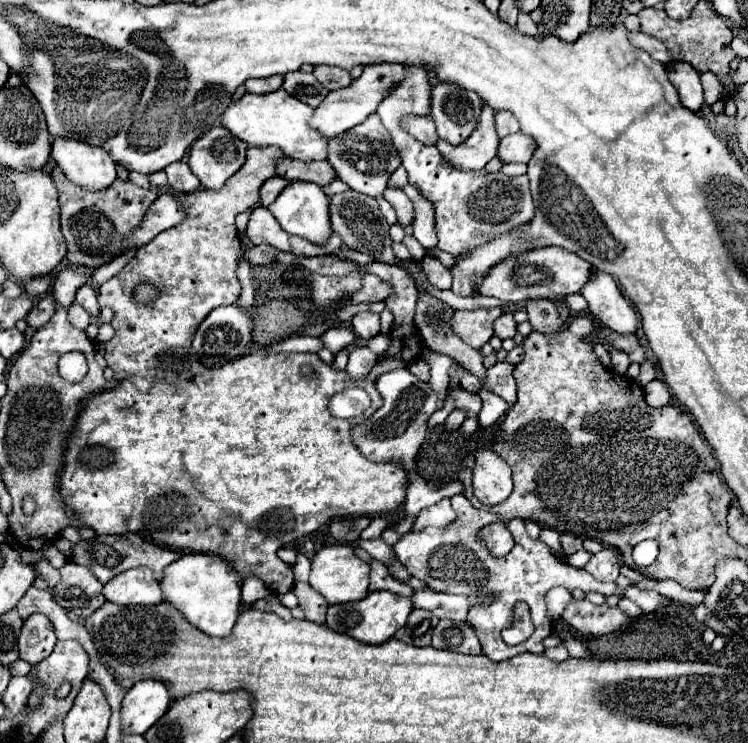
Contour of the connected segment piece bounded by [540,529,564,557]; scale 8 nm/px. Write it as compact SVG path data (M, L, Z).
M542 529L542 533L540 533L540 541L544 541L544 543L552 549L552 553L556 553L558 557L564 555L564 553L562 553L562 547L560 547L560 533L558 533L558 531Z

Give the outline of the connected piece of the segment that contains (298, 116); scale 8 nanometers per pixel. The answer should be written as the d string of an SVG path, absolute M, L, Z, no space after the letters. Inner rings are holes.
M278 89L268 95L252 95L246 93L240 101L232 103L224 115L220 117L220 123L238 139L246 141L250 147L268 147L274 145L284 151L290 159L300 161L322 161L328 159L328 139L322 137L322 133L316 133L308 125L314 109L296 97L288 95L284 89Z

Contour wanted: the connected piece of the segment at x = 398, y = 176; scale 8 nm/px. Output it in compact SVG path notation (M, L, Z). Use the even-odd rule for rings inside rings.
M398 167L398 169L394 171L394 175L390 177L390 181L388 181L388 187L390 187L390 189L394 189L394 187L396 187L396 189L402 189L406 183L408 183L407 172L404 167Z

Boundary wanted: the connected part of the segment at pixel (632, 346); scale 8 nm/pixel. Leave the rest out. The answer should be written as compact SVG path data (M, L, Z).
M612 333L610 335L610 345L618 351L624 351L630 361L636 361L636 363L644 363L644 351L642 347L638 345L638 339L634 335L620 335L620 333Z

